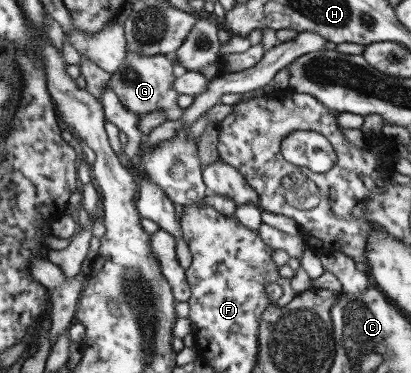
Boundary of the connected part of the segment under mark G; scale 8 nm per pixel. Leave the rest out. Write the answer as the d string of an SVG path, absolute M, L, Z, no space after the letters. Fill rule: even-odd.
M126 50L124 64L120 70L114 71L110 78L110 89L119 101L133 113L146 114L163 110L168 120L177 120L184 114L184 109L178 104L179 93L173 90L173 81L178 72L170 56L164 54L141 54Z

